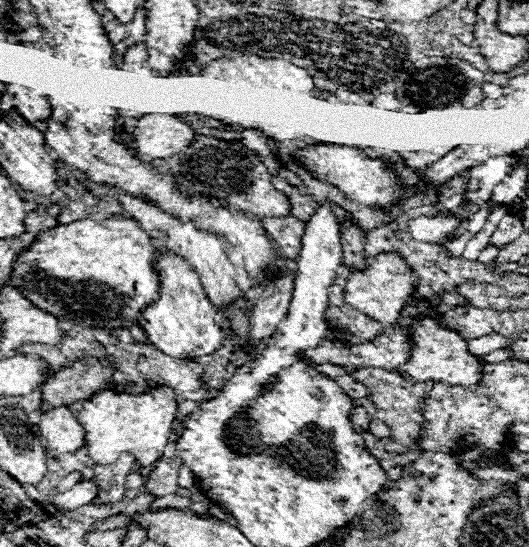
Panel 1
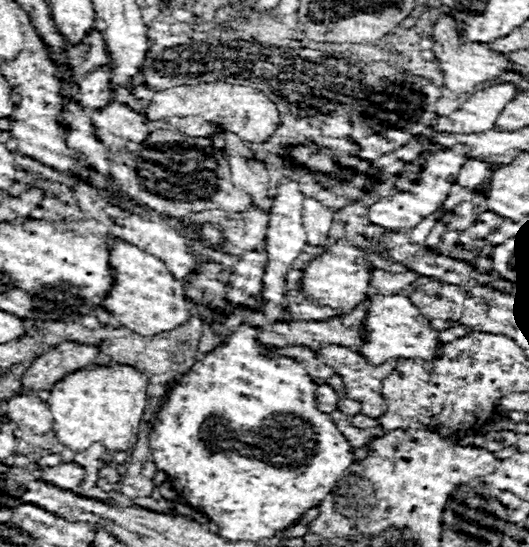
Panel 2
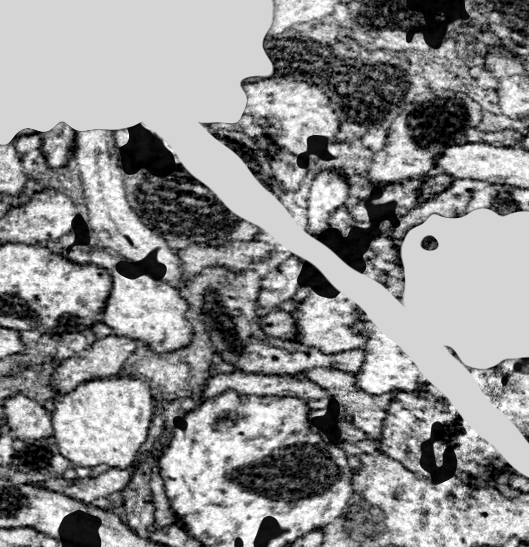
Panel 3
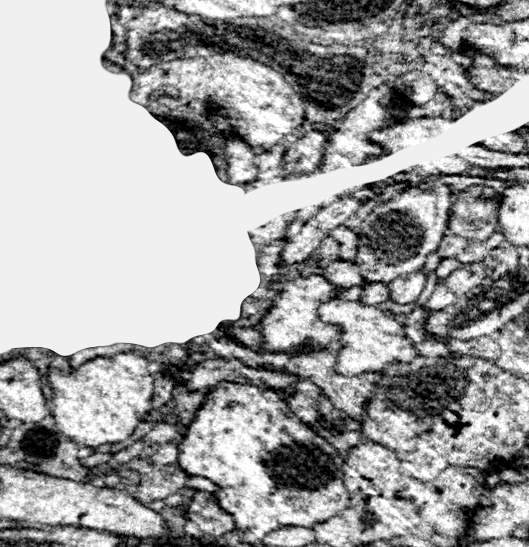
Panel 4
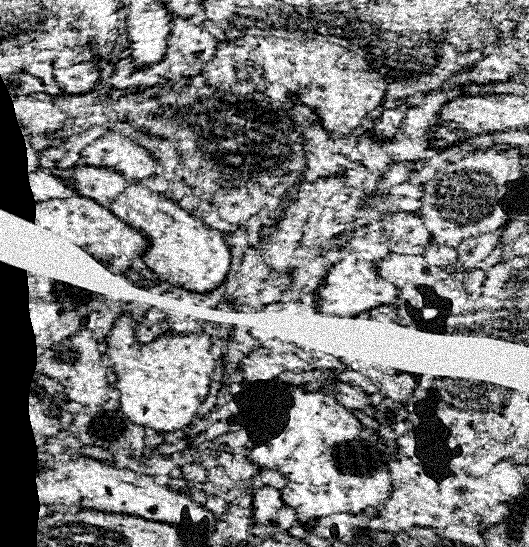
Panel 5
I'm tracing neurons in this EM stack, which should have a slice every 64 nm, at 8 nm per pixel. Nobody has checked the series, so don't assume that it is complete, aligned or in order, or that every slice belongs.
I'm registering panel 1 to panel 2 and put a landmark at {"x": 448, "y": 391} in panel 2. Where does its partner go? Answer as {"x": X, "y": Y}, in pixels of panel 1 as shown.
{"x": 476, "y": 417}

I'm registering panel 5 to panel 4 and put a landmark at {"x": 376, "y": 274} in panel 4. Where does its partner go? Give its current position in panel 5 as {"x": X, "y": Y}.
{"x": 446, "y": 232}

